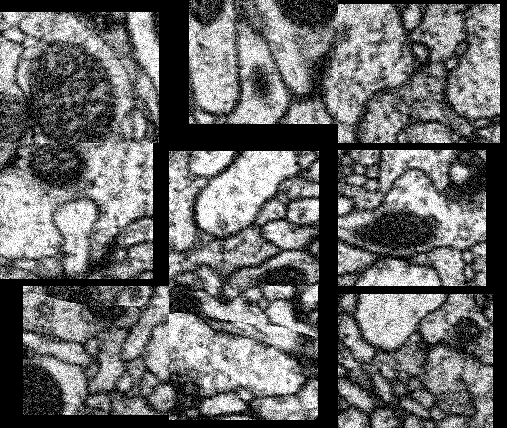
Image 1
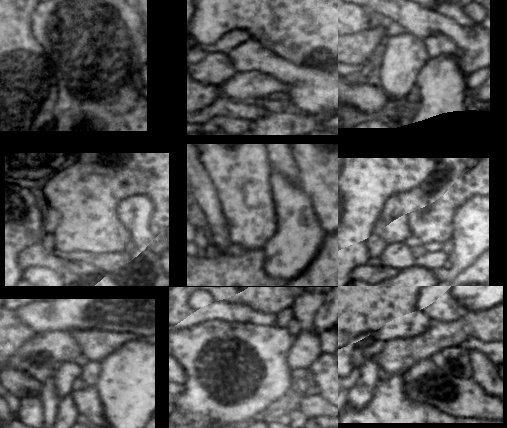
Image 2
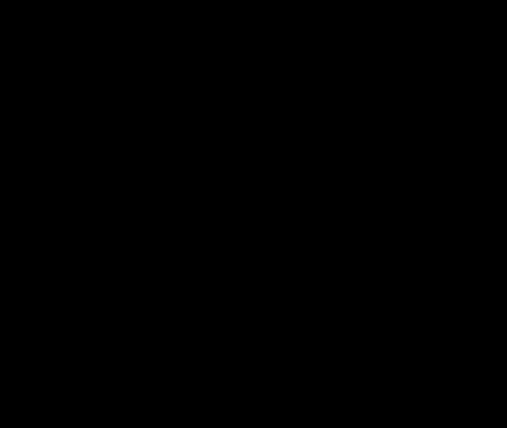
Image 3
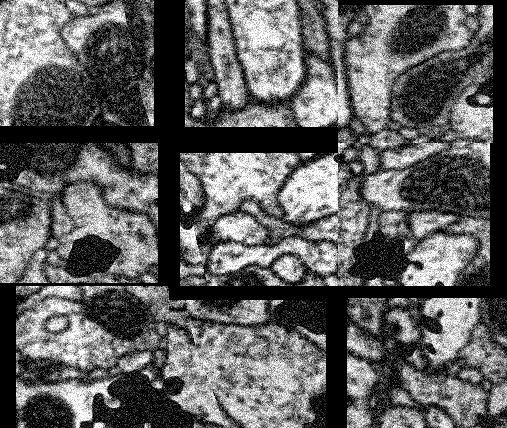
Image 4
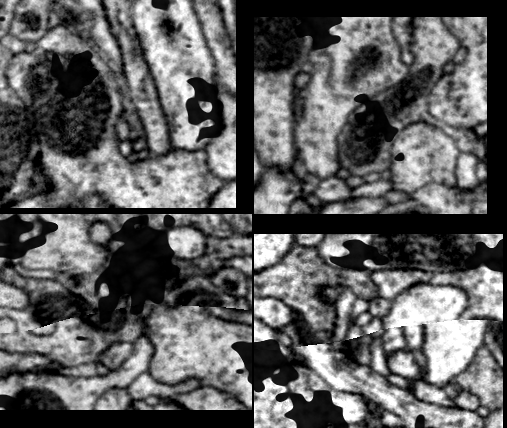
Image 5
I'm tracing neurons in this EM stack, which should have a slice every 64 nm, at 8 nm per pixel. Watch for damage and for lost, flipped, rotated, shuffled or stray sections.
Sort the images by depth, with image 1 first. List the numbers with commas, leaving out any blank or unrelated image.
1, 2, 5, 4

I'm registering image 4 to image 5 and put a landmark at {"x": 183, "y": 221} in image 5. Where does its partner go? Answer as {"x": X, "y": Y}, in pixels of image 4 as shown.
{"x": 240, "y": 203}

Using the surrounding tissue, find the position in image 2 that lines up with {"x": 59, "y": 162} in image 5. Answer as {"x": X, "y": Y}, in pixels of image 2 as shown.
{"x": 80, "y": 108}

